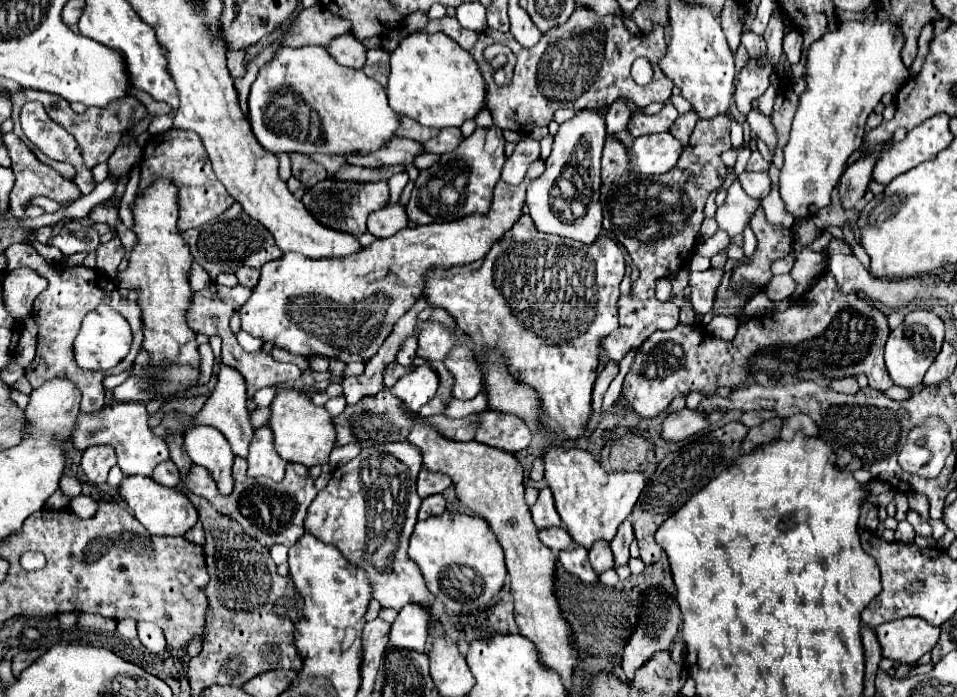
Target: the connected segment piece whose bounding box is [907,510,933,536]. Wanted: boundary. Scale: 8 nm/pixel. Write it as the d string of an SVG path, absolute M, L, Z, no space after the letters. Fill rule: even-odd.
M909 510L909 514L907 514L907 522L915 528L915 532L919 534L919 536L932 536L932 527L927 520L923 520L917 512L913 512L913 510Z

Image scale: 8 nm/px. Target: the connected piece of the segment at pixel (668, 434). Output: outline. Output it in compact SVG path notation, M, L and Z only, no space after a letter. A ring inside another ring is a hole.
M683 408L677 412L669 412L667 418L663 420L663 428L661 428L661 438L667 442L679 442L685 440L701 430L705 430L709 426L705 414Z

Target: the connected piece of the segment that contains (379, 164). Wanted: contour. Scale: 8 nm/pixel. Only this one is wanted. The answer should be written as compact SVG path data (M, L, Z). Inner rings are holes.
M391 138L387 140L387 144L383 144L381 150L375 150L367 156L347 156L347 164L355 164L355 166L371 166L371 168L383 168L389 164L405 164L405 162L413 162L413 158L423 152L421 144L409 138Z

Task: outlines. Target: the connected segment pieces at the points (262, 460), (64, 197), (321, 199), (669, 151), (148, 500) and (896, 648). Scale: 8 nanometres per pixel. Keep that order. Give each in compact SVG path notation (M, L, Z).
M265 424L255 430L253 440L249 444L249 470L247 476L269 476L279 482L285 474L285 460L273 448L273 432Z
M9 132L9 134L3 134L3 144L5 144L5 148L9 150L9 158L11 158L11 168L13 168L13 172L15 172L15 186L13 186L13 190L11 190L11 202L9 202L9 211L7 212L7 220L11 218L23 218L23 212L25 212L25 206L27 206L27 202L33 198L33 196L47 196L47 198L51 198L51 200L55 200L55 202L59 202L59 204L71 204L71 202L75 202L77 198L81 198L83 194L81 194L81 190L71 182L71 180L67 180L67 178L63 178L59 172L55 172L53 168L49 168L49 166L45 166L45 164L41 164L37 158L35 158L35 154L13 134L13 132Z
M327 178L323 182L317 182L315 186L311 186L303 194L301 202L315 216L315 220L319 220L319 224L323 224L327 228L335 228L339 232L359 236L359 234L363 234L367 230L367 226L365 226L367 216L373 210L379 210L379 208L387 206L387 202L389 202L389 184L387 184L387 180L355 182L355 196L351 200L345 200L345 194L349 192L347 182L353 182L353 180L331 180L331 178Z
M669 132L635 138L629 146L629 172L637 176L665 174L677 164L681 152L681 142Z
M125 476L119 484L119 496L127 502L133 516L151 534L157 534L157 536L183 536L199 520L197 510L193 508L193 504L189 502L187 496L183 496L175 488L165 488L157 482L153 482L149 476Z
M903 618L879 624L875 628L875 636L883 658L899 664L913 664L925 652L931 652L939 640L939 628L921 618Z

